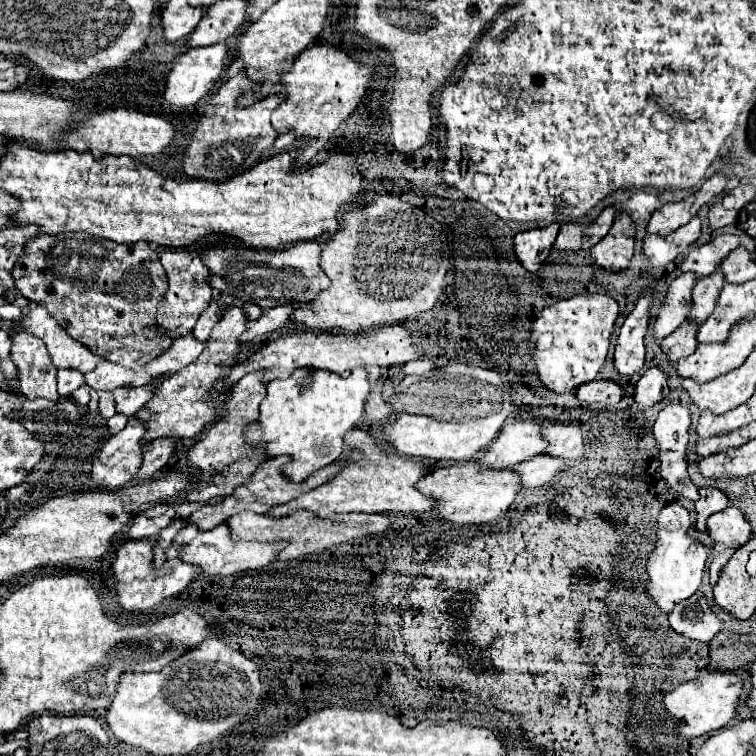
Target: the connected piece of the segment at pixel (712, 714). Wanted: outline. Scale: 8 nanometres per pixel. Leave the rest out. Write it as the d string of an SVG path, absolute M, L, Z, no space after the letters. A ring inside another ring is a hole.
M705 671L689 685L679 685L675 691L667 693L663 703L671 717L677 719L681 737L699 737L709 731L717 731L735 719L737 707L743 693L743 677L733 671Z

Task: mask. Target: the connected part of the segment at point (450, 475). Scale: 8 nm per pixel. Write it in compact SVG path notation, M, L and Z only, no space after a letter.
M477 463L435 469L431 475L427 475L417 483L419 491L439 501L439 505L435 507L437 517L459 525L491 523L493 519L501 519L511 509L519 493L519 487L521 487L521 481L517 479L517 471L513 469L489 471L487 467L477 467Z

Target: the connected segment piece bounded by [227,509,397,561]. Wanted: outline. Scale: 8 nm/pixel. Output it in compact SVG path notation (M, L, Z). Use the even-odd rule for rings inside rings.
M305 509L301 511L293 511L291 515L285 515L281 519L271 517L271 515L257 515L253 511L241 511L239 515L233 515L231 519L227 519L231 531L233 531L233 539L241 539L241 541L277 541L277 539L287 539L289 547L285 547L279 555L281 561L287 559L295 559L307 553L319 553L323 549L329 549L331 545L339 545L351 539L357 539L361 535L371 535L371 533L383 533L387 529L391 529L391 523L397 519L397 515L389 515L389 513L347 513L341 517L317 517Z

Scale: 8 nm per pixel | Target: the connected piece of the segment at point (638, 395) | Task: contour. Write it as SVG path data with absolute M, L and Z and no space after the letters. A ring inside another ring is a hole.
M653 365L653 367L647 367L643 377L637 381L635 385L635 399L641 407L641 411L649 411L657 401L665 399L669 395L669 375Z

